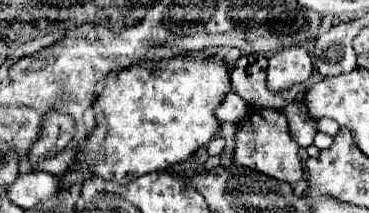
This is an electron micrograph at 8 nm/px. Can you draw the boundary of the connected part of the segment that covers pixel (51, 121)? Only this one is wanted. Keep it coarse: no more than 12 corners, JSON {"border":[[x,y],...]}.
{"border":[[46,114],[42,136],[30,162],[58,154],[74,136],[74,120]]}

